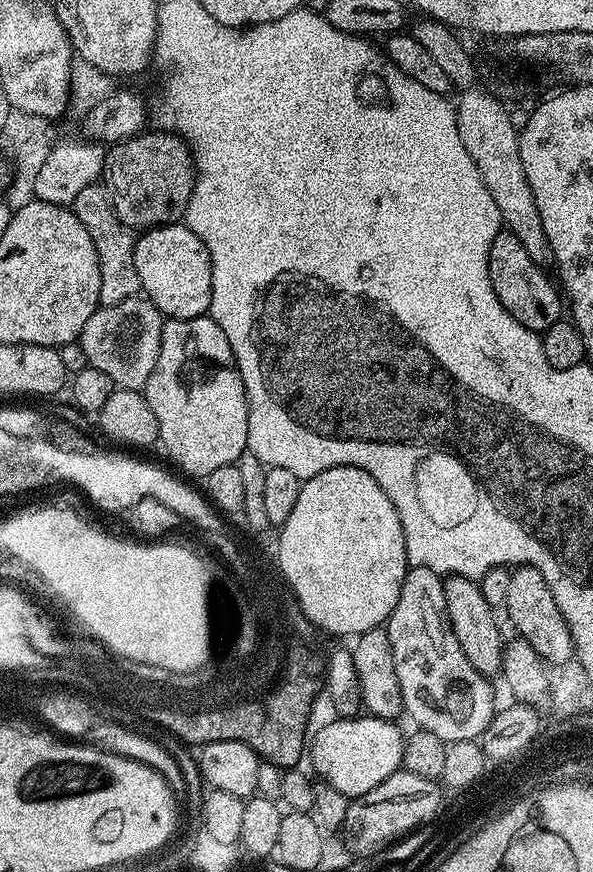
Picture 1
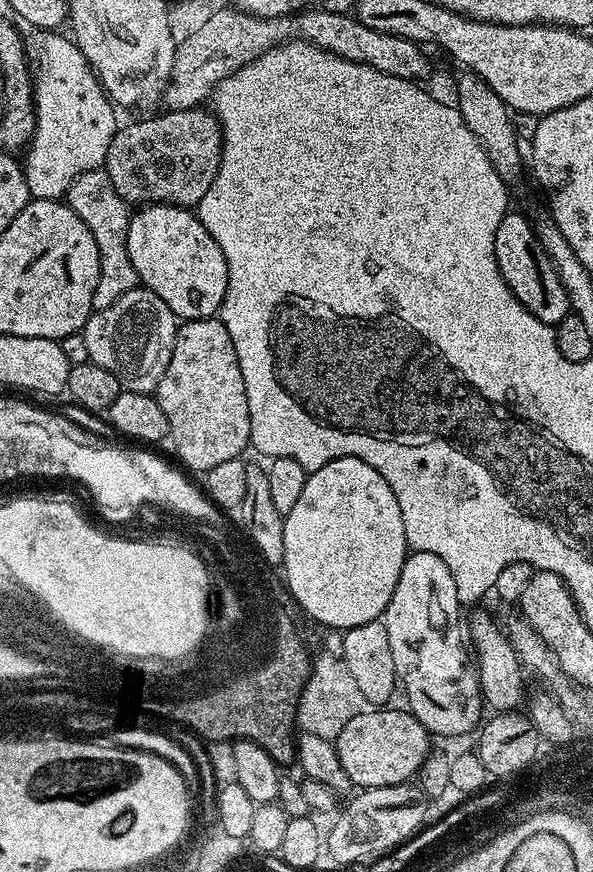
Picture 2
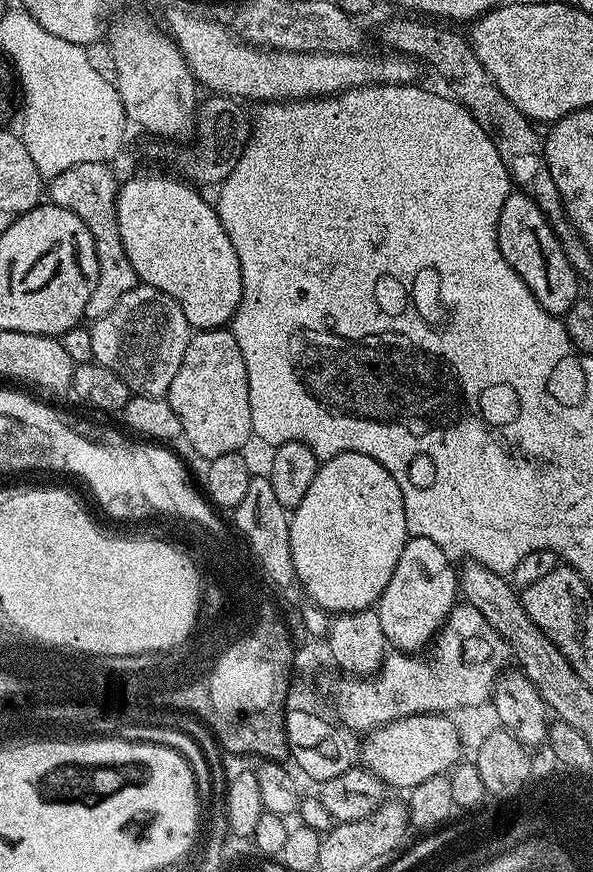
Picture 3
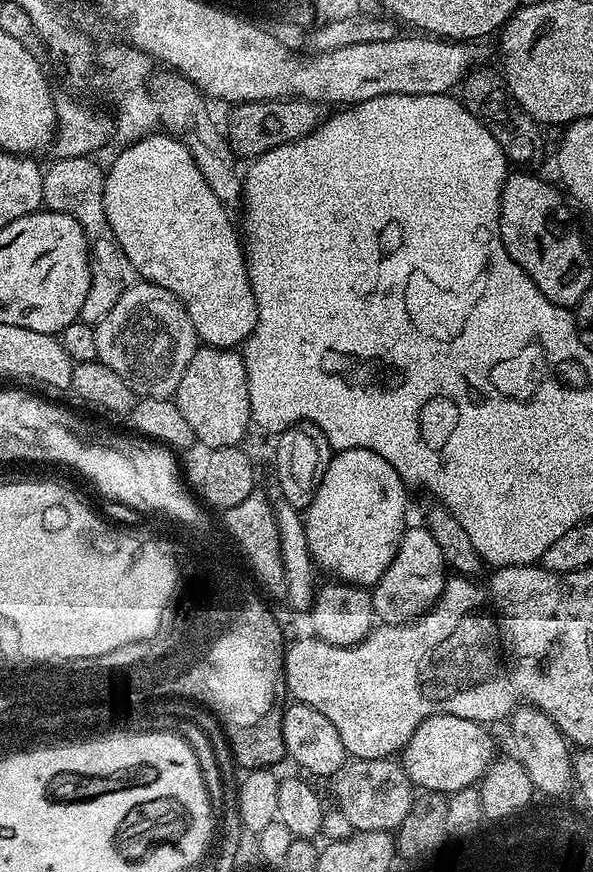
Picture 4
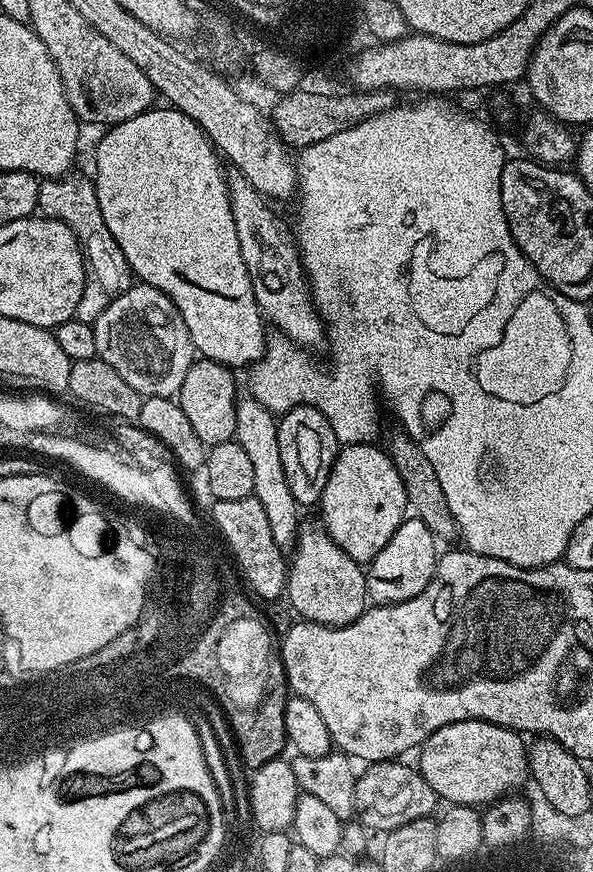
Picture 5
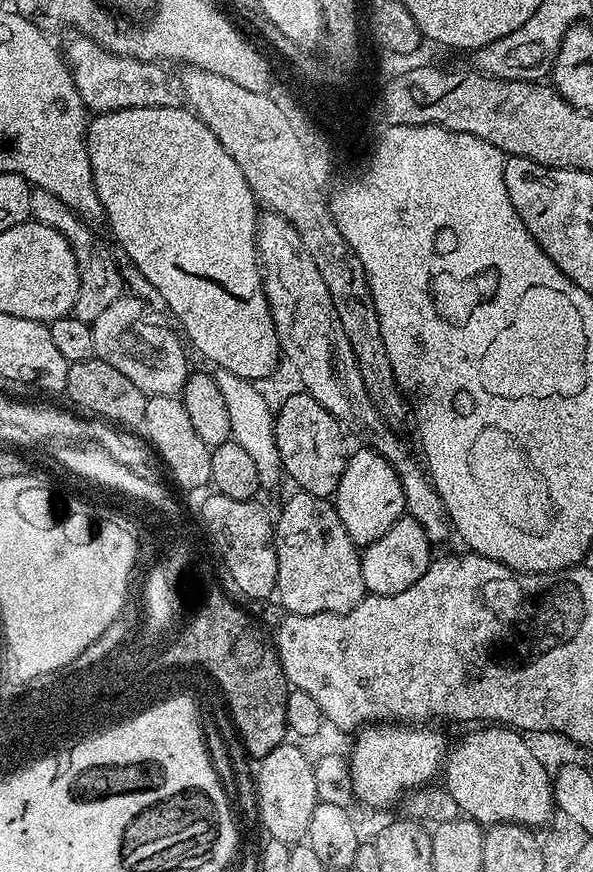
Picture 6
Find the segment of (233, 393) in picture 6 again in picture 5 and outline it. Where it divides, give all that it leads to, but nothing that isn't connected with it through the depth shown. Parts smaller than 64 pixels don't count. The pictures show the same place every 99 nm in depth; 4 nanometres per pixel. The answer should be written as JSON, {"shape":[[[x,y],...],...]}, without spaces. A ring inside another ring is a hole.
{"shape":[[[251,396],[241,397],[236,403],[234,439],[249,455],[254,471],[254,492],[262,504],[262,510],[269,519],[270,532],[274,542],[283,553],[289,553],[296,545],[296,538],[302,523],[300,505],[290,491],[278,449],[277,419],[275,415]]]}

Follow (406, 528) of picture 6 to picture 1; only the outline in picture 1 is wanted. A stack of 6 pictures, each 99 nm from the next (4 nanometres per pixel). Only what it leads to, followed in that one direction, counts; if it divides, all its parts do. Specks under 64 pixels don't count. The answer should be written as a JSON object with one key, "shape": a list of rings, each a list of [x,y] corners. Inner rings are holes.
{"shape":[[[409,567],[406,578],[402,582],[402,590],[398,594],[398,602],[394,606],[392,613],[388,615],[386,621],[386,631],[390,638],[390,650],[394,650],[394,670],[398,670],[398,686],[402,690],[402,702],[404,703],[404,712],[406,716],[416,723],[415,727],[422,732],[429,732],[438,738],[442,738],[446,742],[454,740],[475,740],[483,736],[484,732],[490,726],[490,716],[494,713],[492,706],[492,688],[489,677],[478,674],[478,670],[474,670],[474,666],[470,666],[470,658],[466,658],[466,654],[462,654],[462,646],[458,644],[458,638],[452,633],[452,625],[448,623],[445,613],[442,611],[444,607],[444,580],[441,573],[430,570],[429,568]]]}

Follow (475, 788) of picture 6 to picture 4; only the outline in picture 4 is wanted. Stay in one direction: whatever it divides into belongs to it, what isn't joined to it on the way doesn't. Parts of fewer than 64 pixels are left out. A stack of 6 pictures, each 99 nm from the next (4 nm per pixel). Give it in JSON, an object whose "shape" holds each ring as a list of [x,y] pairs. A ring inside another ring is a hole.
{"shape":[[[450,714],[426,718],[414,730],[410,742],[402,749],[402,767],[413,785],[424,792],[451,794],[473,787],[492,765],[496,744],[485,725]]]}

